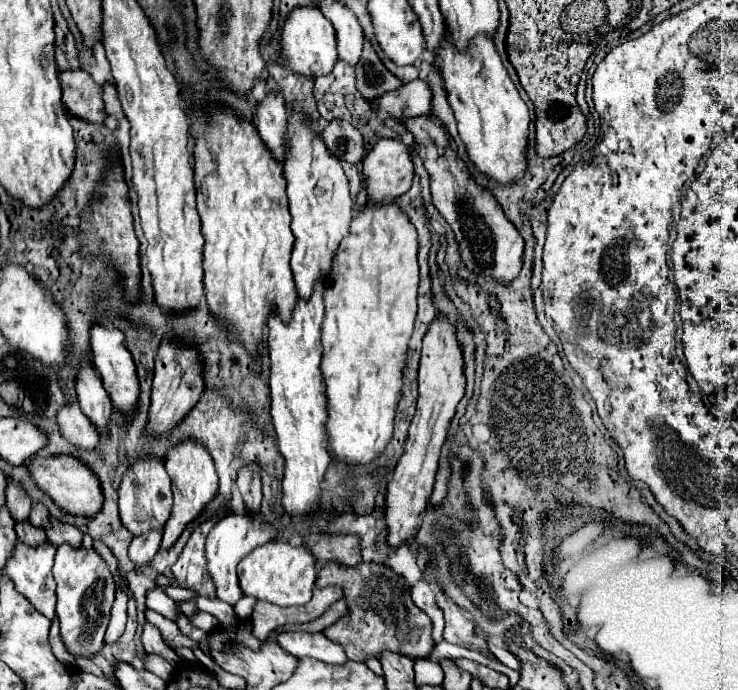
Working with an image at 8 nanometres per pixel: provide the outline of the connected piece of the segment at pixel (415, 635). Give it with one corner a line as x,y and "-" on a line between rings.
335,560
321,566
317,574
317,586
343,586
349,614
337,620
333,626
323,630
327,638
339,642
349,660
363,662
365,656
379,656
379,650
391,650
399,654
407,654
411,658
421,658
423,654
431,654
431,620
419,610
411,596
409,584
397,576
389,566
375,562
359,562
357,566
345,566

